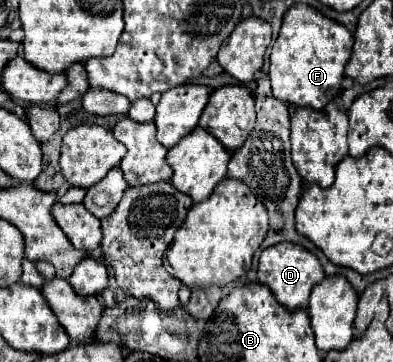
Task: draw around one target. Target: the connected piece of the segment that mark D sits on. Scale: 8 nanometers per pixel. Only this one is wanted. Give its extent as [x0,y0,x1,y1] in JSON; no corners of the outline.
[257,242,325,310]

